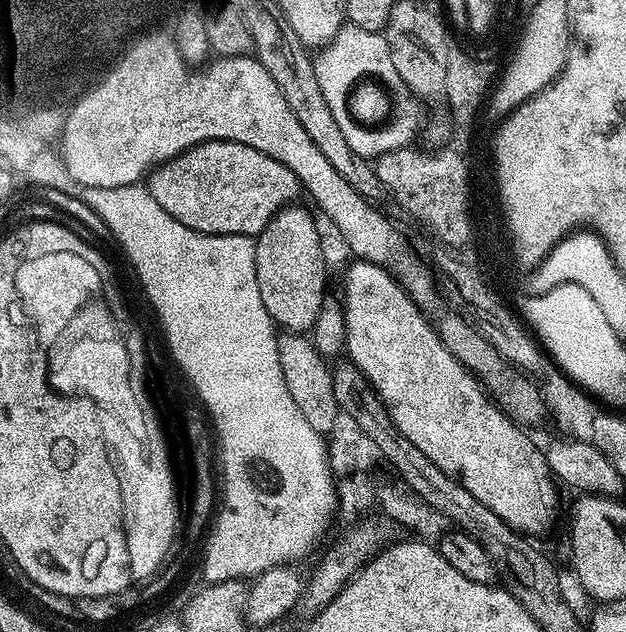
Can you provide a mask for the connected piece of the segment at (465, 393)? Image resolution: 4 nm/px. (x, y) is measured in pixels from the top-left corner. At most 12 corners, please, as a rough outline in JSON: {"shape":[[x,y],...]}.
{"shape":[[386,268],[345,352],[407,442],[526,537],[558,485]]}

